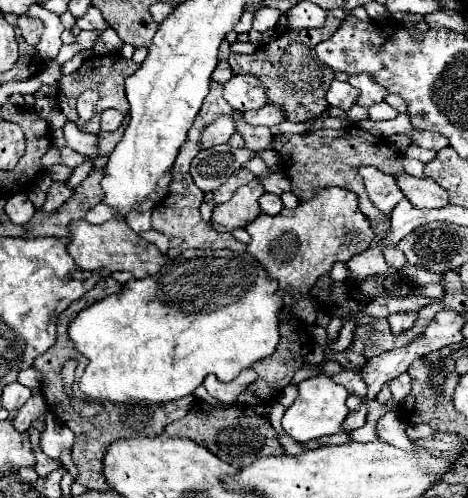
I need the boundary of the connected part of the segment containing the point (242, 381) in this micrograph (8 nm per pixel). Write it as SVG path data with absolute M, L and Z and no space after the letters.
M246 368L240 372L238 378L234 378L232 382L220 382L216 376L208 376L204 380L204 388L208 390L208 394L224 404L234 402L252 382L256 380L256 372L252 368Z

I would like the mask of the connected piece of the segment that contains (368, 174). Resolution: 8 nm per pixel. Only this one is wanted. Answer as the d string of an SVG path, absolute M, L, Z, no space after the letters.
M360 166L360 176L364 178L366 184L366 192L370 196L370 200L374 202L374 206L378 210L382 210L384 214L388 214L402 198L402 190L396 188L396 178L380 172L374 166Z

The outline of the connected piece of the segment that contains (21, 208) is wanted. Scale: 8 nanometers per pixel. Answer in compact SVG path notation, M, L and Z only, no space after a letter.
M14 194L6 200L6 214L14 224L26 224L34 216L34 206L26 194Z

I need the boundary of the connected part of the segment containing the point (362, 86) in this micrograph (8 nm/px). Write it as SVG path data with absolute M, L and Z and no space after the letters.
M354 74L354 76L350 76L348 82L360 90L358 104L362 108L370 108L370 106L382 102L388 94L388 90L384 90L384 86L380 86L378 82L372 82L372 78L368 78L368 74Z

